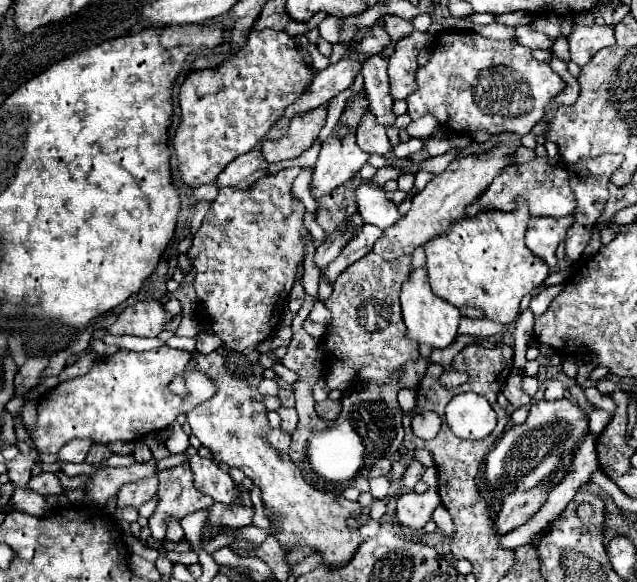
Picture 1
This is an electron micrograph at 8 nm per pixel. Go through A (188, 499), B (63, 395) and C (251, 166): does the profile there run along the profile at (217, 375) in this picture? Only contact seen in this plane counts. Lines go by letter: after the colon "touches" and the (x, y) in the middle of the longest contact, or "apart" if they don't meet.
A: apart
B: touches (207, 379)
C: touches (242, 187)

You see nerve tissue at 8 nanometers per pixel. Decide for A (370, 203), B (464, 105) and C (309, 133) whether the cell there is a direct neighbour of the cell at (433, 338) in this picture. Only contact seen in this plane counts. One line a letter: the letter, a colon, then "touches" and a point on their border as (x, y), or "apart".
A: apart
B: apart
C: apart

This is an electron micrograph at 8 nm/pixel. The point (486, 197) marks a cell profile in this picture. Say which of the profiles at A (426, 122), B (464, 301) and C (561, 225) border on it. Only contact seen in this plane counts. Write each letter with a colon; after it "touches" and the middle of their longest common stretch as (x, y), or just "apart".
A: apart
B: touches (503, 210)
C: touches (552, 216)

